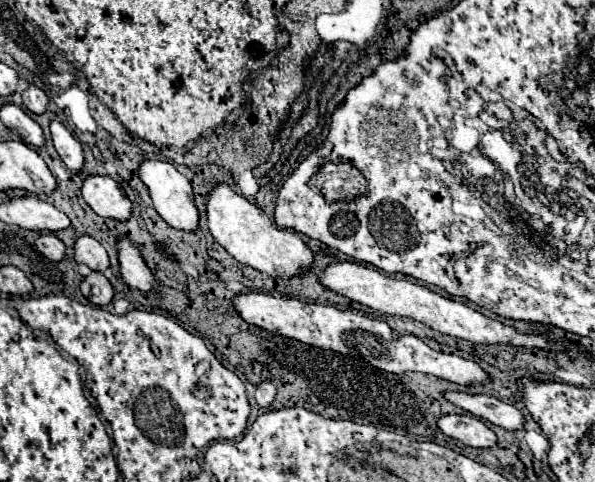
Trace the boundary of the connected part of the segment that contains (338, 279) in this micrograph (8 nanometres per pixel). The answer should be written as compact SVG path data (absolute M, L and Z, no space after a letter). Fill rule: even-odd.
M337 262L337 264L329 264L321 274L319 274L319 284L325 286L327 290L341 294L353 302L359 302L363 306L369 306L373 310L385 312L385 314L395 314L395 316L407 316L407 318L415 318L417 322L423 322L425 326L429 326L431 330L455 336L455 338L463 338L463 340L471 340L475 344L513 344L513 346L533 346L533 348L547 348L547 350L555 350L561 346L561 342L549 342L543 336L529 336L529 334L519 334L517 330L503 326L497 320L491 320L479 312L475 312L473 308L465 306L463 302L457 300L449 300L443 298L437 292L431 292L429 288L421 286L421 284L413 284L409 280L399 280L399 278L391 278L387 274L381 274L365 264L359 262Z

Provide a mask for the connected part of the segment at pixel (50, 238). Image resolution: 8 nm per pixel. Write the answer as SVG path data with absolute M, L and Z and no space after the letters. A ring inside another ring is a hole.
M53 232L41 234L41 236L37 238L35 246L37 246L37 250L39 250L45 258L49 258L49 260L53 260L53 262L59 262L59 260L65 256L65 244L63 244Z

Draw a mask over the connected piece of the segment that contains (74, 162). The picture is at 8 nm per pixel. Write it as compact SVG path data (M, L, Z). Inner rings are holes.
M51 120L49 130L51 130L53 146L55 146L57 154L61 156L61 160L65 162L65 166L71 172L79 172L83 168L83 148L81 148L81 142L77 140L77 136L65 124L61 124L57 120Z

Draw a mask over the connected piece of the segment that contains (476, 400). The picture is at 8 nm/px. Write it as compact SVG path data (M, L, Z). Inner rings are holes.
M447 390L443 392L443 398L447 402L451 402L457 408L463 408L465 412L487 420L495 426L501 426L505 430L521 430L523 428L523 414L511 406L505 404L493 396L487 394L465 394L465 392L455 392L455 390Z

